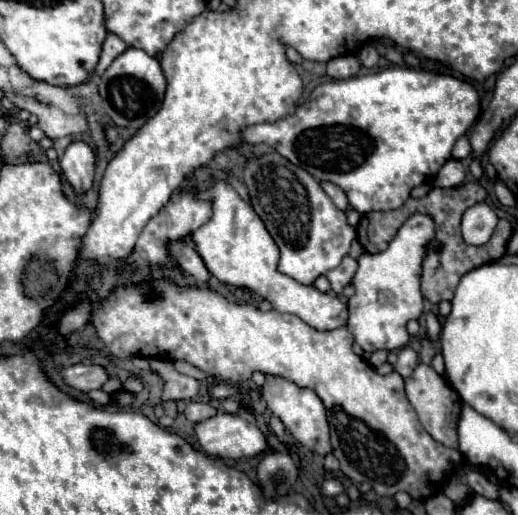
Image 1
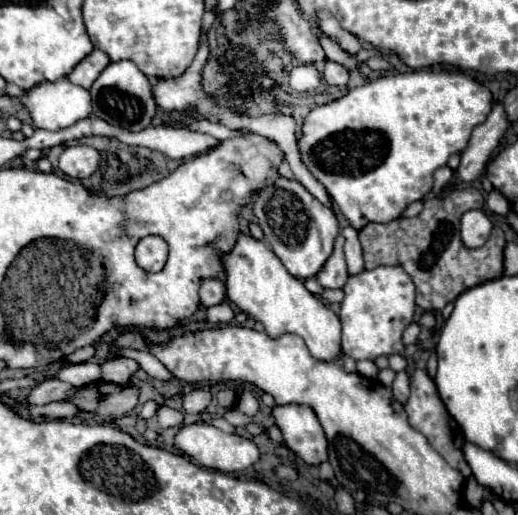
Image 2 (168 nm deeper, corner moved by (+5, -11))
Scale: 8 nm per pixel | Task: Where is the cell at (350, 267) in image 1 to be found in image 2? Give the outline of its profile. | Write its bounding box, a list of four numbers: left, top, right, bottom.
[317,235,349,289]

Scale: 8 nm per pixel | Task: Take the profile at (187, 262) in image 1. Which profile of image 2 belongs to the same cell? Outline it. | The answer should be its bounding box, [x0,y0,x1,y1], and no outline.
[199,279,225,307]

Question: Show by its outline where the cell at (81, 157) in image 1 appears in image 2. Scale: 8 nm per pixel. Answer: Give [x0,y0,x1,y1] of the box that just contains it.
[59,145,99,179]

